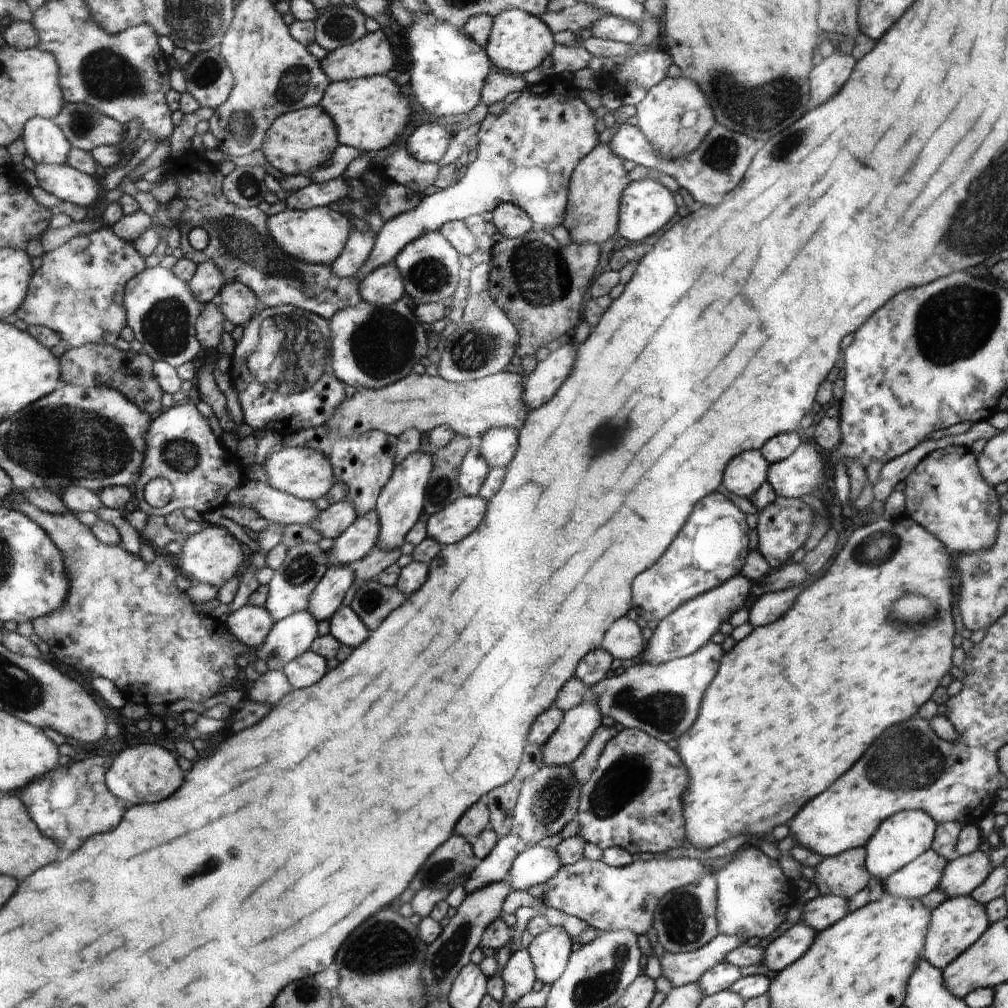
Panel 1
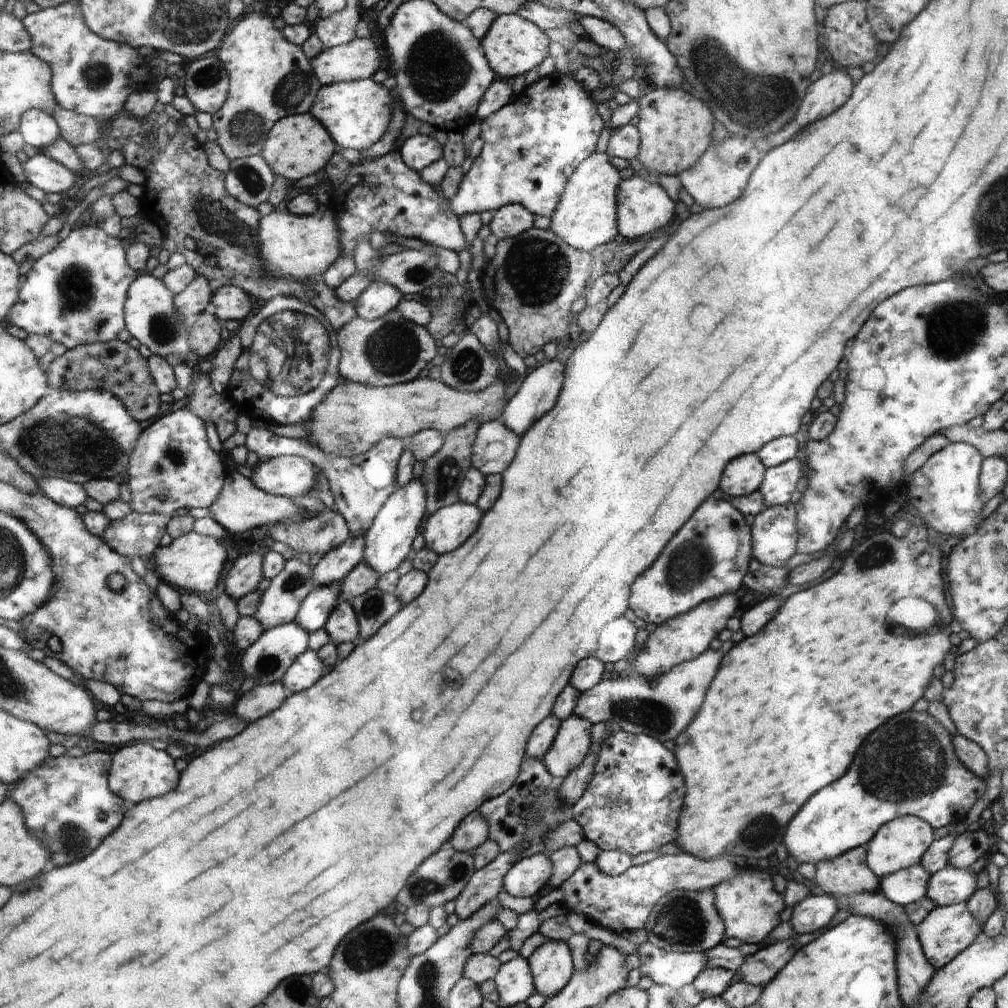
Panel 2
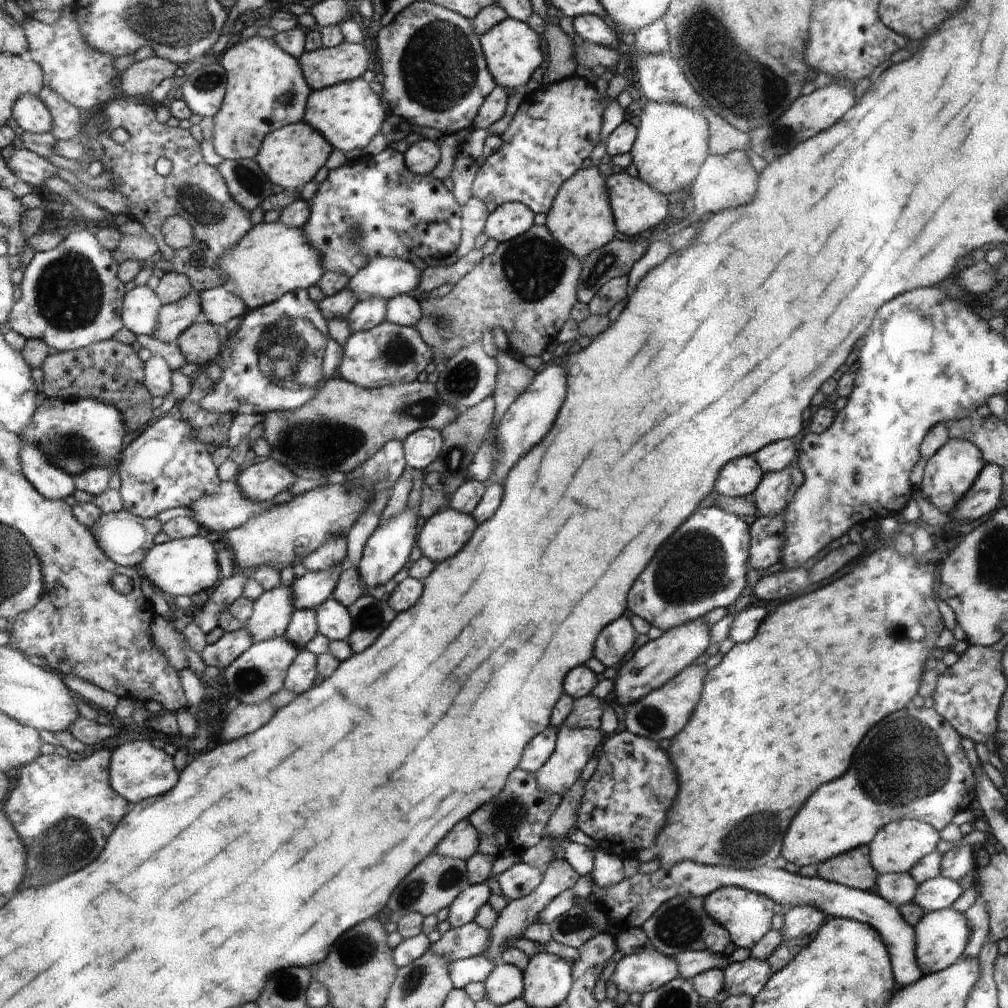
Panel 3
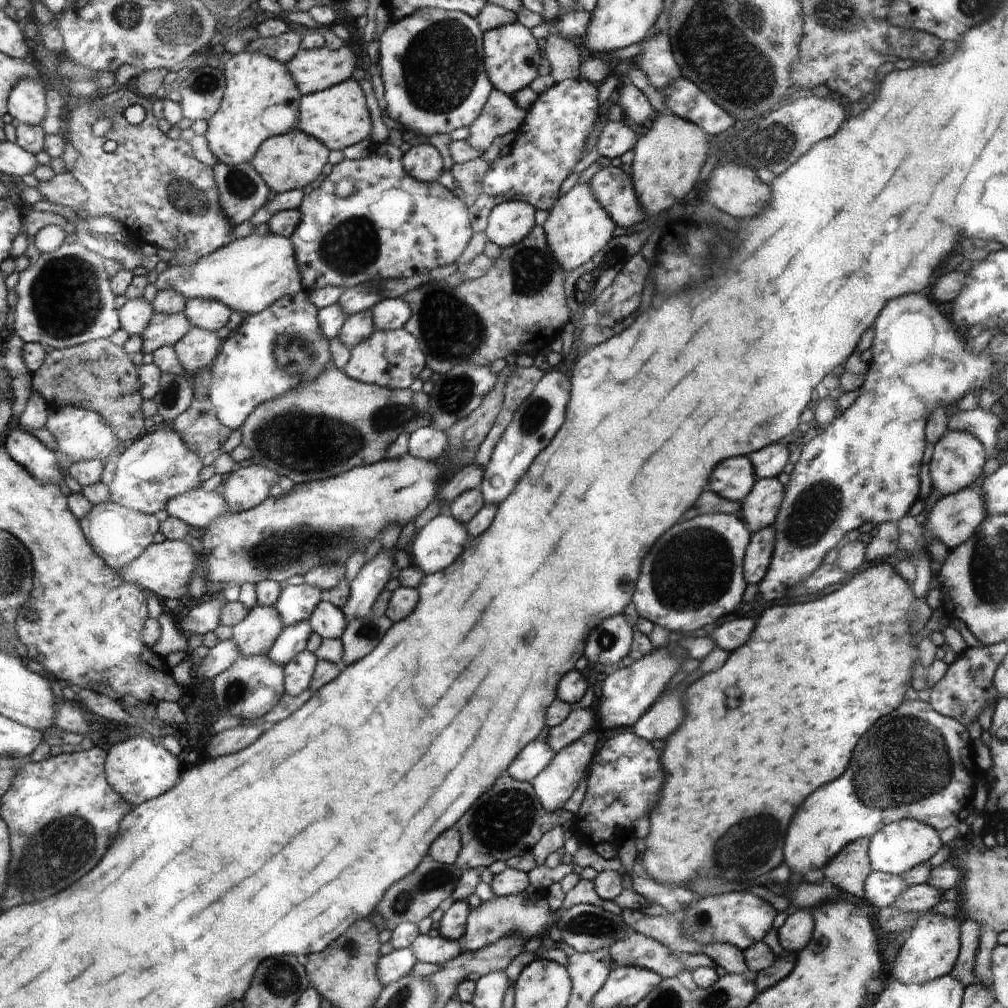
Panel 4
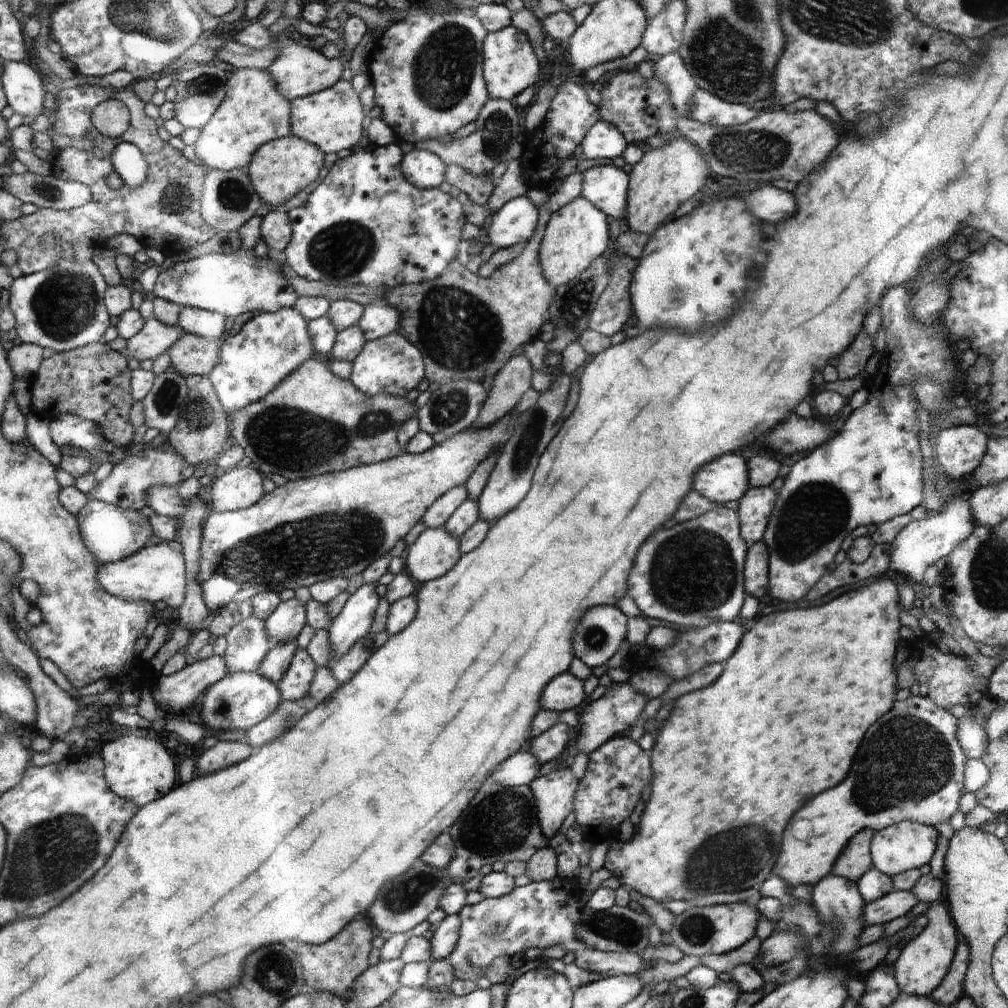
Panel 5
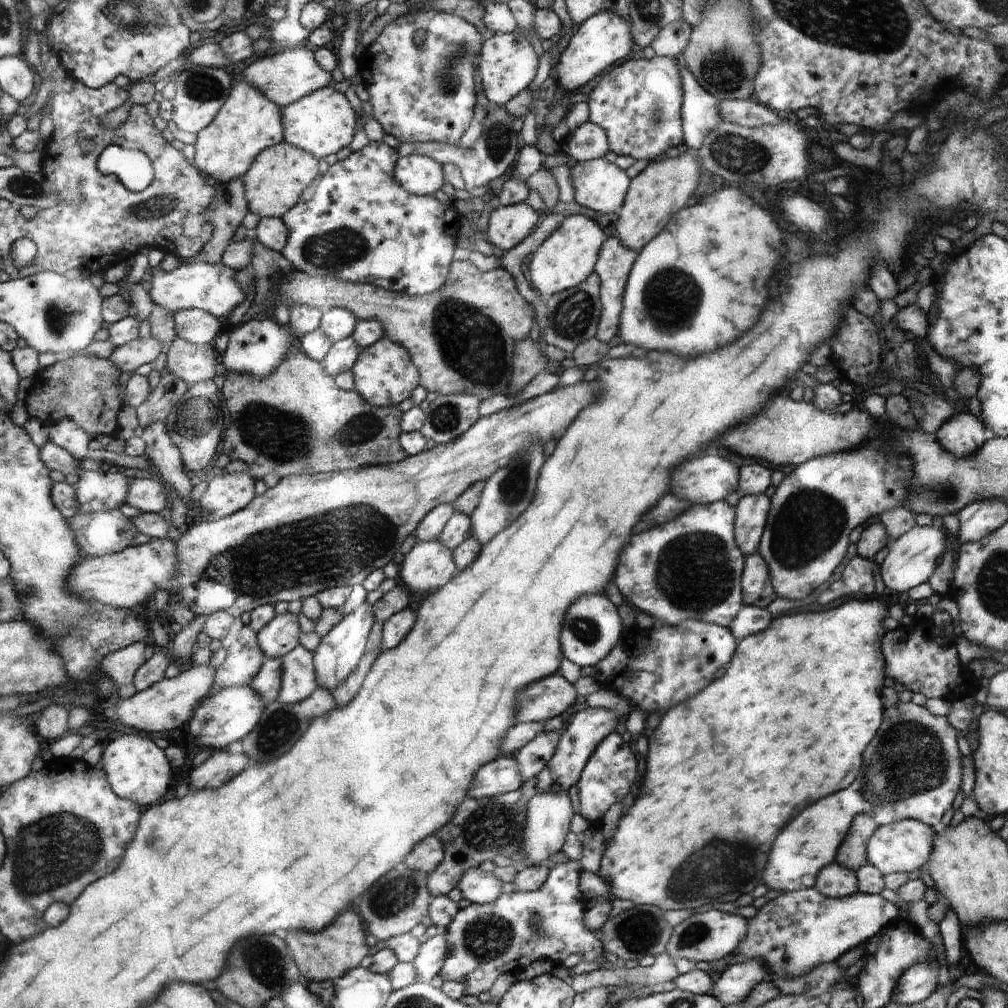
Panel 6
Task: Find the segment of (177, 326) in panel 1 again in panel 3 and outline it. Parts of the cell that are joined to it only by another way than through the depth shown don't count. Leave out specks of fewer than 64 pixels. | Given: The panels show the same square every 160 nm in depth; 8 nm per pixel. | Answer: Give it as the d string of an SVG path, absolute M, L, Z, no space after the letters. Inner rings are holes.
M148 285L135 286L125 296L125 310L122 320L126 328L136 336L151 336L157 331L157 316L160 314L161 300Z

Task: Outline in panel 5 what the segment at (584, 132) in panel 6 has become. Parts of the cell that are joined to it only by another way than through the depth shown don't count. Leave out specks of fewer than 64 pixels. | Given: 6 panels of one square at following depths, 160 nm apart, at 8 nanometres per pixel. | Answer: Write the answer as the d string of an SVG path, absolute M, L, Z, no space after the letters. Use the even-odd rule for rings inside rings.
M604 120L594 124L582 140L583 158L590 160L613 160L622 156L627 147L622 132Z

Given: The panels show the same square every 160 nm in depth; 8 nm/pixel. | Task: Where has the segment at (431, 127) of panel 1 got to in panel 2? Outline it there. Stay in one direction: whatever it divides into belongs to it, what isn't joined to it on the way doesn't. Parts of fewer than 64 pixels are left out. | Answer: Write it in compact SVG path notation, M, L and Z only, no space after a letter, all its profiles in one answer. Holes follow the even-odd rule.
M416 134L404 141L399 152L410 169L420 171L427 165L440 160L442 146L432 136L422 137L420 134Z

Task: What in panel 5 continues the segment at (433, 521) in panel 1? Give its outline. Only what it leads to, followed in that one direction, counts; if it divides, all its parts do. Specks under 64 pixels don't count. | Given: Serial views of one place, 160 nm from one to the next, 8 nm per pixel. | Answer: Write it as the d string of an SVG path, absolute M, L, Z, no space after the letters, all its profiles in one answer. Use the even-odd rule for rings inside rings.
M445 527L425 528L408 550L404 571L417 583L430 583L453 571L461 559L459 538Z

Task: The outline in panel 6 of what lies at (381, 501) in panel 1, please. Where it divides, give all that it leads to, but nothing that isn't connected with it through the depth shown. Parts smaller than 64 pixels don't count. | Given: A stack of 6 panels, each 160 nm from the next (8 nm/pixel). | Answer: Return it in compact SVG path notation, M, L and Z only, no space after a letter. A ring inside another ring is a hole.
M365 602L358 610L344 614L343 619L339 620L338 624L321 638L320 644L313 652L314 668L320 687L332 692L358 668L362 658L366 655L369 632L372 630L373 623L373 612Z

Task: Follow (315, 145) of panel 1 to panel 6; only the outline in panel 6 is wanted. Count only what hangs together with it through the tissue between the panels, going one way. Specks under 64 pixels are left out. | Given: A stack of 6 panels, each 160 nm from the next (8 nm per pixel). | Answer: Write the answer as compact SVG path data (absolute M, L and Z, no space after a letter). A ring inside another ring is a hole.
M286 142L265 148L254 159L249 172L242 177L249 211L258 214L261 218L282 218L296 206L302 192L316 178L316 172L318 172L316 157L306 149L298 148Z

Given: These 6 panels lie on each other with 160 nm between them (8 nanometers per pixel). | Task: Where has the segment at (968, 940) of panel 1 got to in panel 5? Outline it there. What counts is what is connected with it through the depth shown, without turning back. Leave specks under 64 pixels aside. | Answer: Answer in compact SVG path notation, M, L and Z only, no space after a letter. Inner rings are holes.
M932 902L925 912L928 922L924 930L906 943L898 960L892 966L898 988L906 994L927 996L936 990L948 974L961 935L957 932L953 918L946 910L944 902Z

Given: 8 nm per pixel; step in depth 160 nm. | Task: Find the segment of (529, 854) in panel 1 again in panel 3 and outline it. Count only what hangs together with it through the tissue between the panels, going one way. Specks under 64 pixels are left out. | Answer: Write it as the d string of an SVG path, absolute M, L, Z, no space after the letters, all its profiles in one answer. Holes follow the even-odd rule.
M521 862L516 863L496 877L501 894L508 900L514 900L536 891L544 875L540 873L538 867Z

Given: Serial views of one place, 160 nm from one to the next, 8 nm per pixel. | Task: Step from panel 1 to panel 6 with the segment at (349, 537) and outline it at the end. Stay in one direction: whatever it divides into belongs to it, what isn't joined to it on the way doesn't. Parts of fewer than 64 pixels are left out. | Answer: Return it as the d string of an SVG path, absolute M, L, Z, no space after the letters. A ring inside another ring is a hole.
M286 610L257 632L258 646L266 659L284 658L300 644L300 634L297 615Z

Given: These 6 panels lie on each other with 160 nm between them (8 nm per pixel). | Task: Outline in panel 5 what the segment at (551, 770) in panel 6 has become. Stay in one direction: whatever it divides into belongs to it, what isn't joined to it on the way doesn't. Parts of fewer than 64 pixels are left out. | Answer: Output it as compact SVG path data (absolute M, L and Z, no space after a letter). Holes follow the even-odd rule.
M630 681L627 683L616 683L610 688L606 688L602 698L590 701L578 714L578 737L574 740L574 744L567 748L568 756L561 763L562 768L569 768L569 764L572 763L571 760L573 761L578 754L589 756L592 752L601 748L602 744L613 739L616 734L620 734L620 732L624 732L624 730L634 726L649 700L650 698L633 689Z

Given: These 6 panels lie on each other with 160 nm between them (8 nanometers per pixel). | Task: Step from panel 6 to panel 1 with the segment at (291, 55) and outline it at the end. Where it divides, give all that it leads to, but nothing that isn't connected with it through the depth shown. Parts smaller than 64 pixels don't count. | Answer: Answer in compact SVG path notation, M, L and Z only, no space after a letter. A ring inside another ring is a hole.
M382 29L373 33L366 33L362 38L349 45L341 46L330 51L325 59L320 61L322 70L332 81L356 80L356 78L368 78L372 74L387 74L394 66L394 54L390 48L390 42Z

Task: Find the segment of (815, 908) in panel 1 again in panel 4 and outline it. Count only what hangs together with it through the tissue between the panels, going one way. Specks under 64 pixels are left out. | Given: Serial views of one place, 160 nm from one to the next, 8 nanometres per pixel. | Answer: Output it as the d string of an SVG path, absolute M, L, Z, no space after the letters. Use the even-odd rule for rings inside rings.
M798 908L777 930L778 940L784 950L798 953L810 944L814 929L812 911Z

